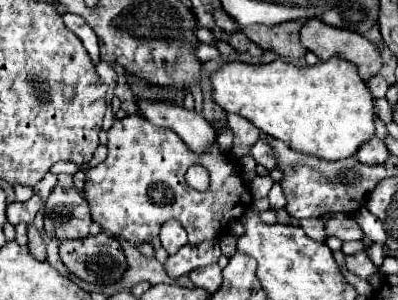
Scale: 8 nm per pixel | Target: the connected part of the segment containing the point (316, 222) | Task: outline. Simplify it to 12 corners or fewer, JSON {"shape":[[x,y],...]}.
{"shape":[[321,218],[300,221],[301,228],[315,241],[327,235]]}

